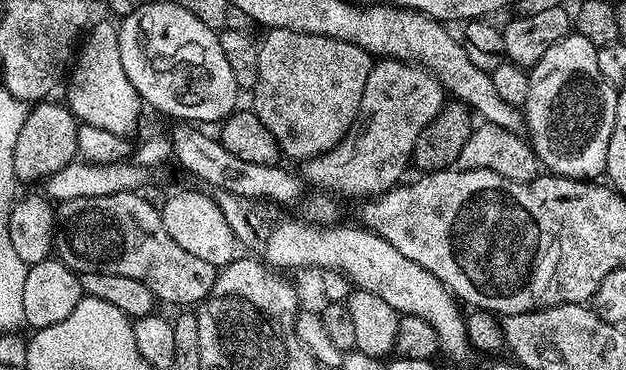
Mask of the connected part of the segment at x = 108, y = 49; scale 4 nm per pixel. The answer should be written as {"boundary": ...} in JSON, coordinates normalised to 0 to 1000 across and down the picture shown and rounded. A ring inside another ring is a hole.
{"boundary":[[[173,57],[152,62],[145,65],[133,97],[113,178],[113,208],[105,219],[105,284],[129,335],[204,370],[224,327],[230,276],[198,195],[187,70]]]}

